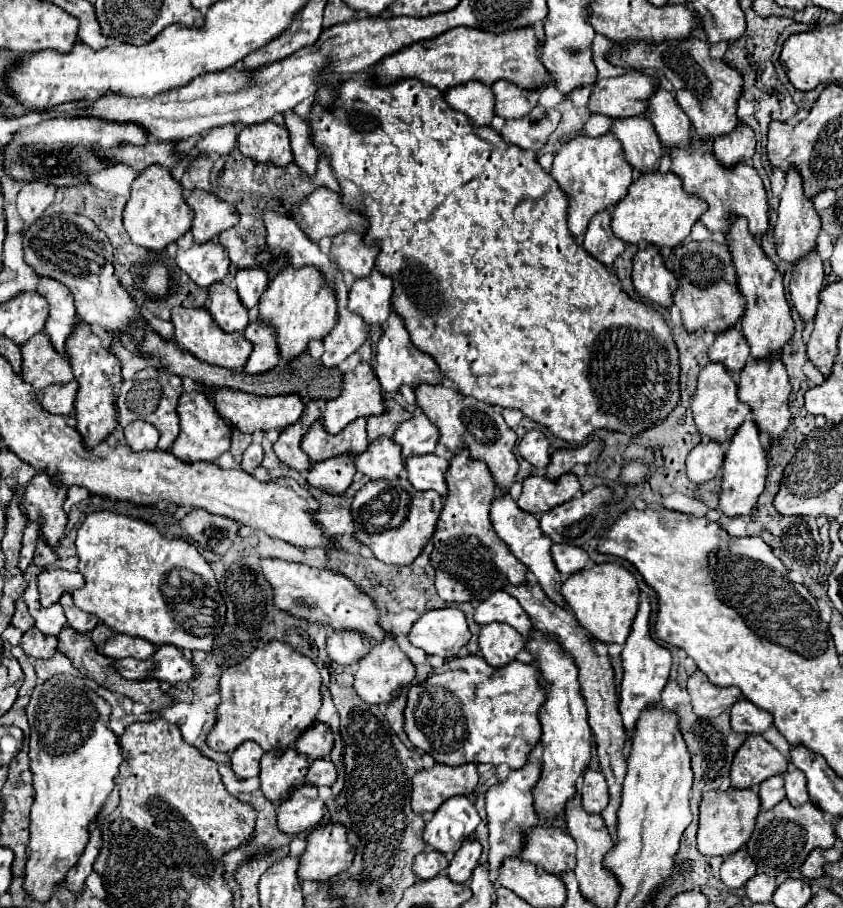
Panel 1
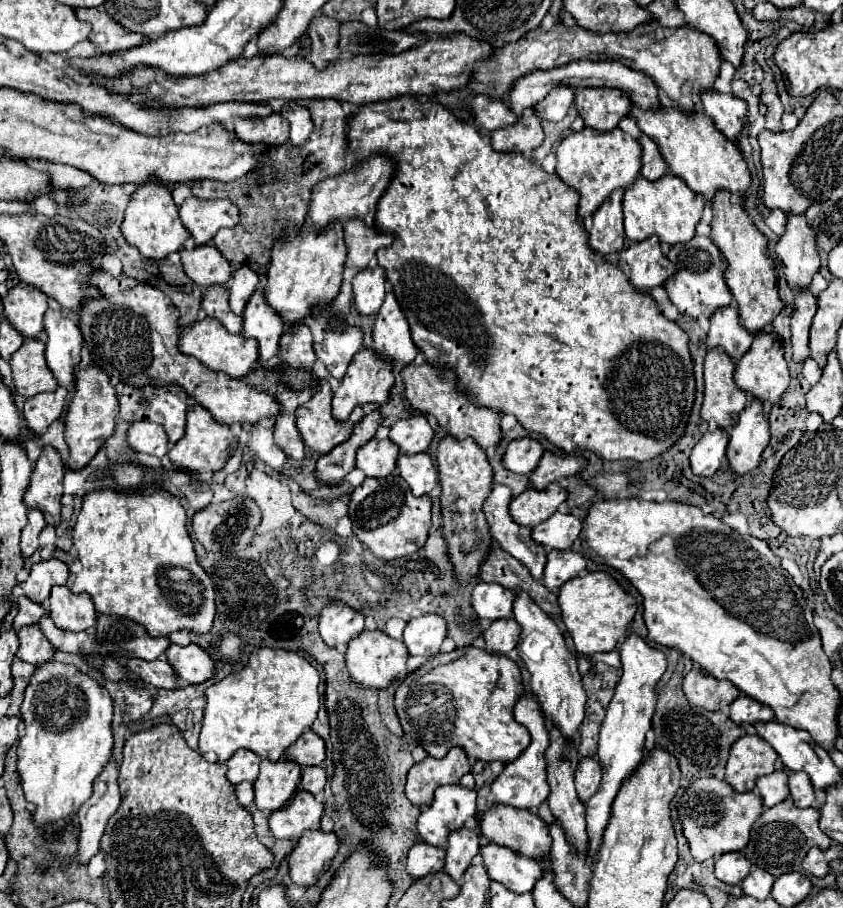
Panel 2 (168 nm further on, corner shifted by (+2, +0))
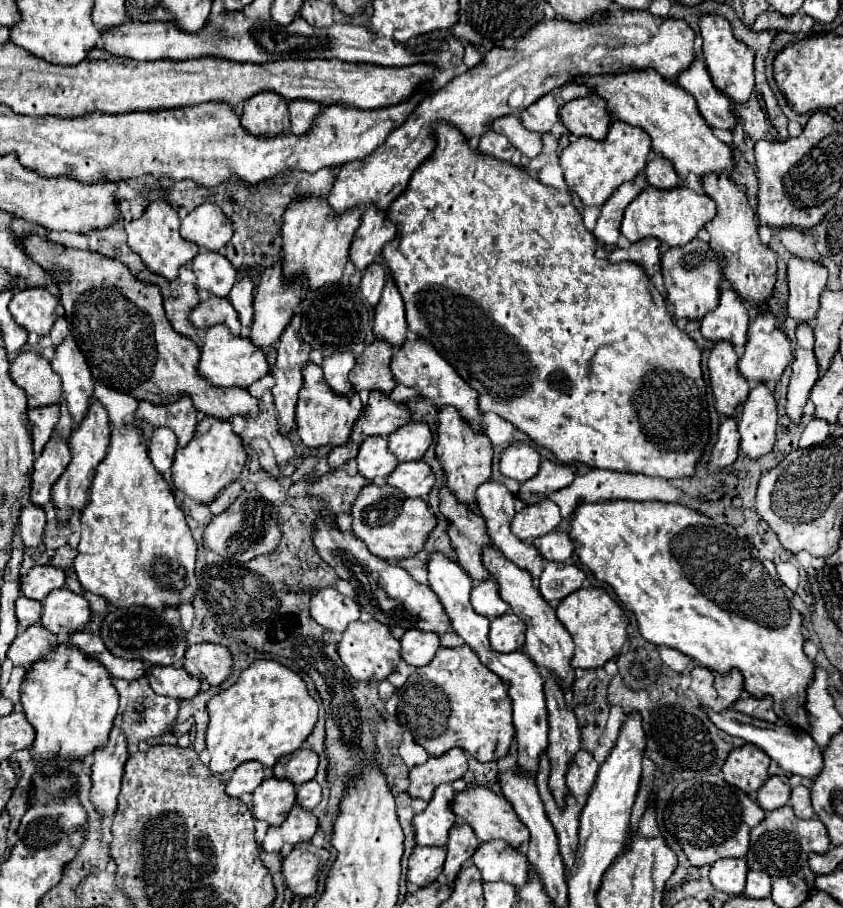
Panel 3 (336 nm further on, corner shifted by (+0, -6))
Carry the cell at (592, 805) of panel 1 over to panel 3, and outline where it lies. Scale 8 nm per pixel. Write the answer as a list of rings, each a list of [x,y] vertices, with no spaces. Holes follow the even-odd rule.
[[[580,749],[566,775],[566,785],[568,785],[570,793],[574,797],[588,797],[588,793],[594,787],[596,777],[598,777],[596,759],[588,751]]]

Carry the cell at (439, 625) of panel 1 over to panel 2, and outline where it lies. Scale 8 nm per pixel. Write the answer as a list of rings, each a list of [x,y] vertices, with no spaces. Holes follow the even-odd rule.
[[[422,615],[418,619],[410,619],[404,629],[404,643],[408,653],[432,659],[422,669],[410,673],[396,689],[394,707],[402,723],[402,729],[410,733],[412,739],[418,745],[422,745],[432,757],[444,757],[450,751],[450,747],[462,747],[470,759],[502,761],[502,763],[514,761],[530,743],[530,733],[524,727],[518,727],[512,715],[514,701],[524,691],[522,673],[518,665],[508,657],[490,655],[488,651],[476,649],[474,645],[454,649],[452,653],[438,653],[444,637],[446,637],[446,621],[440,615]]]

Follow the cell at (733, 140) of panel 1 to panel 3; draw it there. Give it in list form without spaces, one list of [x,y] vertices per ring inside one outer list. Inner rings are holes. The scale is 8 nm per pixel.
[[[696,59],[688,71],[680,73],[676,83],[694,95],[698,109],[710,127],[732,131],[738,117],[730,109],[728,97],[724,97],[724,93],[712,85],[712,77],[708,77],[708,69],[702,59]]]

